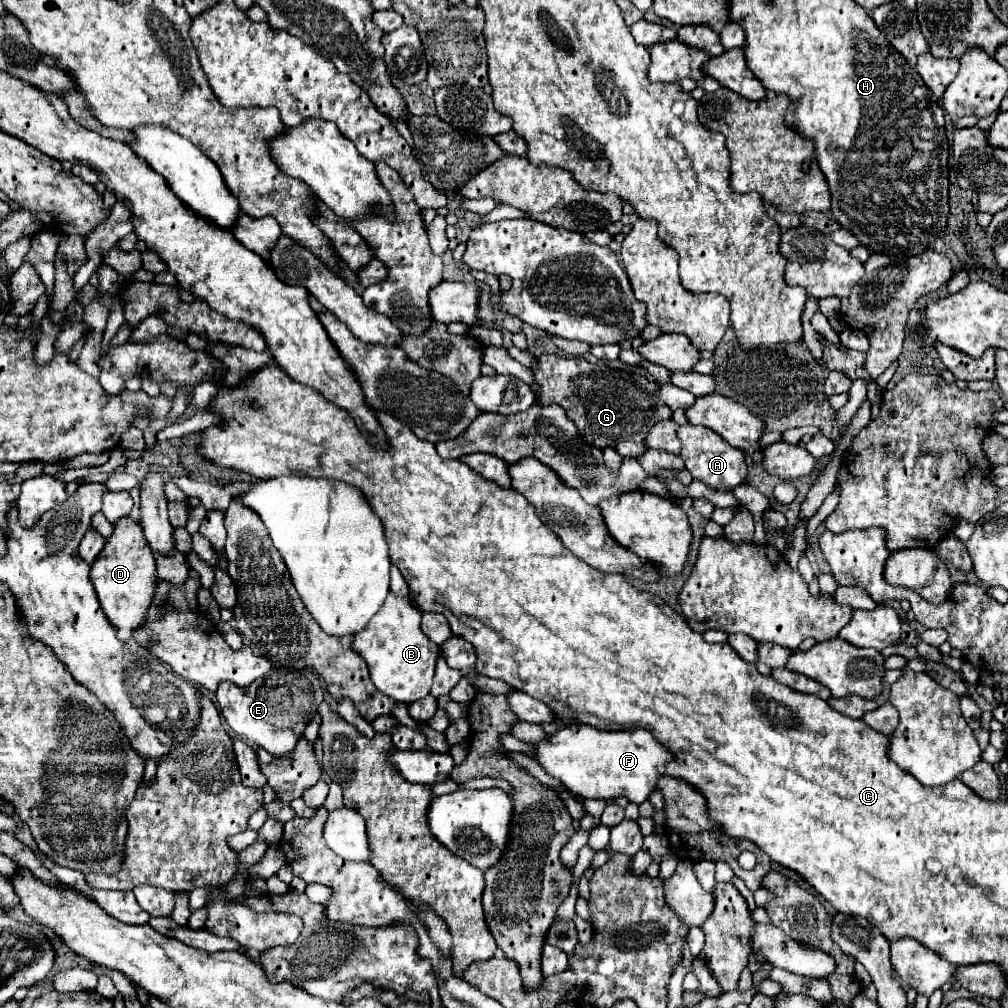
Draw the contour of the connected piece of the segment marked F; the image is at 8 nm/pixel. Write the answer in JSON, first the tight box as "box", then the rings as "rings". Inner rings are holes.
{"box":[531,725,671,803],"rings":[[[575,725],[561,727],[557,733],[547,735],[545,741],[533,745],[531,757],[575,797],[613,801],[623,795],[631,803],[643,803],[659,779],[657,767],[671,761],[671,753],[661,747],[645,729],[623,733]]]}

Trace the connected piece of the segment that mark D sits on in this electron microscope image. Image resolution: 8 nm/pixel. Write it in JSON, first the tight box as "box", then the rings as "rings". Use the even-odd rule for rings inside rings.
{"box":[91,517,157,643],"rings":[[[123,517],[123,521],[115,525],[113,535],[107,539],[95,565],[91,565],[91,579],[107,619],[117,627],[117,637],[127,643],[133,631],[143,623],[143,617],[147,617],[157,579],[155,557],[151,555],[151,549],[147,549],[147,541],[143,541],[141,523],[131,517]]]}

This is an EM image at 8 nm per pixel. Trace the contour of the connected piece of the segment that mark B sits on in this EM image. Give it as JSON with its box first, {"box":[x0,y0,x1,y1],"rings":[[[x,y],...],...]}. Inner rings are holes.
{"box":[353,593,439,703],"rings":[[[389,593],[371,625],[353,637],[353,649],[365,659],[373,685],[395,701],[413,703],[431,691],[435,663],[439,659],[439,645],[435,645],[419,627],[421,611],[413,607],[409,597]]]}

